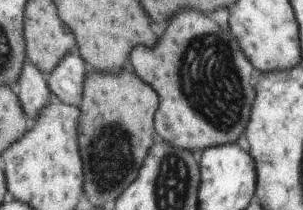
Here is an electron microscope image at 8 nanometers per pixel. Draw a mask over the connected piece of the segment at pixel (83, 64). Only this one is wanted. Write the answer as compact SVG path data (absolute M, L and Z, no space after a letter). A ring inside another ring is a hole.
M72 52L48 76L51 90L63 102L81 109L90 72L90 65L83 56L79 52Z

